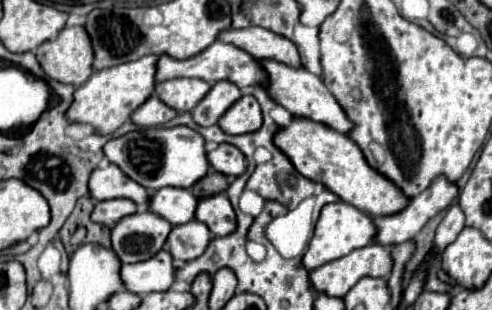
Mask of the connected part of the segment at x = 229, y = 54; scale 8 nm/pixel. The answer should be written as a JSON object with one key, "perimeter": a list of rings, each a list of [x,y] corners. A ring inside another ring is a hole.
{"perimeter":[[[216,40],[206,50],[202,50],[200,54],[196,54],[192,58],[186,58],[186,60],[176,60],[176,58],[170,58],[170,56],[160,56],[158,58],[158,62],[156,62],[156,82],[164,82],[164,80],[170,80],[170,78],[180,78],[180,76],[202,78],[208,84],[214,84],[218,80],[230,80],[238,88],[246,88],[250,84],[264,86],[264,82],[266,82],[266,76],[262,74],[262,68],[258,66],[256,58],[252,58],[250,54],[246,54],[244,50],[240,50],[232,44],[220,42],[220,40]]]}

